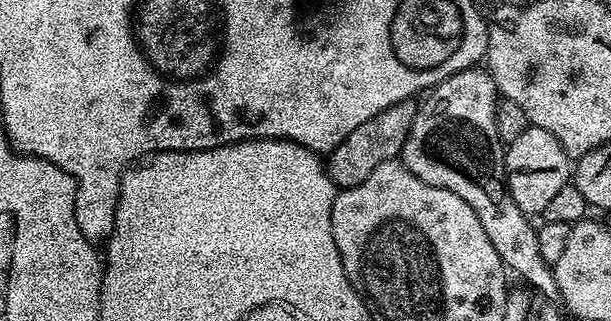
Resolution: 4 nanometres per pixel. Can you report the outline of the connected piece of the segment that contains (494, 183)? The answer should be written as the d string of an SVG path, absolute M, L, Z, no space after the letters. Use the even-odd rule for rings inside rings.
M480 66L469 67L466 71L455 73L442 83L438 83L424 99L425 104L422 102L418 106L417 116L413 118L409 136L399 156L400 162L404 163L411 174L419 177L419 181L432 187L447 189L455 193L455 197L463 197L463 201L467 201L467 205L475 209L487 237L491 237L491 245L495 245L495 253L499 253L506 268L512 274L514 271L519 278L526 279L521 281L528 284L534 292L546 294L547 297L556 300L559 292L555 273L550 263L543 261L539 254L539 241L534 224L529 224L532 223L530 216L521 211L517 202L509 196L509 184L505 178L503 140L497 131L499 92L493 83L493 76Z

